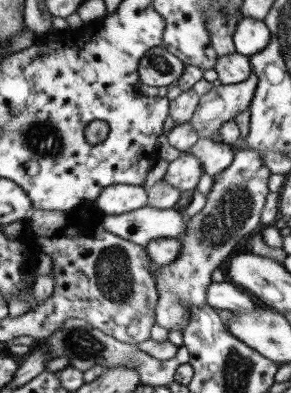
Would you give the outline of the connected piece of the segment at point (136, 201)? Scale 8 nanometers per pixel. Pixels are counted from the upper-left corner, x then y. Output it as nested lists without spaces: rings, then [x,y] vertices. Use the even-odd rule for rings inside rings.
[[[112,185],[103,188],[94,210],[98,214],[121,215],[147,205],[147,189],[143,185]]]

